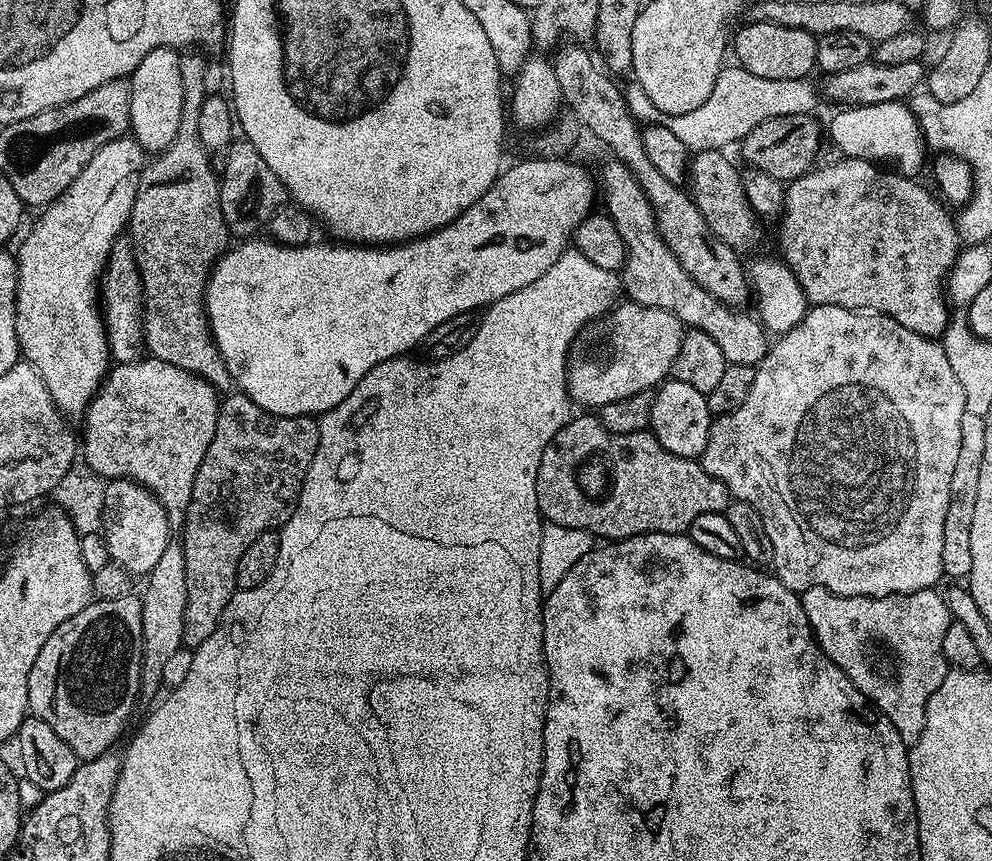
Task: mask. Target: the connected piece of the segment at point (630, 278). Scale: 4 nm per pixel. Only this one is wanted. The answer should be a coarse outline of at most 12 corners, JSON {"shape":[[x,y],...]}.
{"shape":[[634,174],[598,176],[624,243],[623,295],[760,364],[770,336],[682,268]]}

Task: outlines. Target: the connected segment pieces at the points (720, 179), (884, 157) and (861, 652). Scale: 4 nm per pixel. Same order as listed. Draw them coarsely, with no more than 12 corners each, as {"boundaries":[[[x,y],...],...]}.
{"boundaries":[[[720,150],[691,157],[690,195],[713,234],[755,246],[761,221],[741,169]],[[902,100],[845,107],[826,124],[844,158],[913,178],[926,137]],[[803,592],[816,643],[911,746],[950,666],[952,611]]]}

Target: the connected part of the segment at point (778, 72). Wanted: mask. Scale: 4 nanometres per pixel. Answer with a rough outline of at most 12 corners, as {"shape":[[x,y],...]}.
{"shape":[[748,22],[730,52],[758,80],[802,80],[817,37]]}

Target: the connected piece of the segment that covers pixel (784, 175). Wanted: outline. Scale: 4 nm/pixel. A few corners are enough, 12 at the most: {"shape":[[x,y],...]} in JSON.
{"shape":[[790,114],[754,126],[743,163],[791,182],[817,163],[822,124]]}

